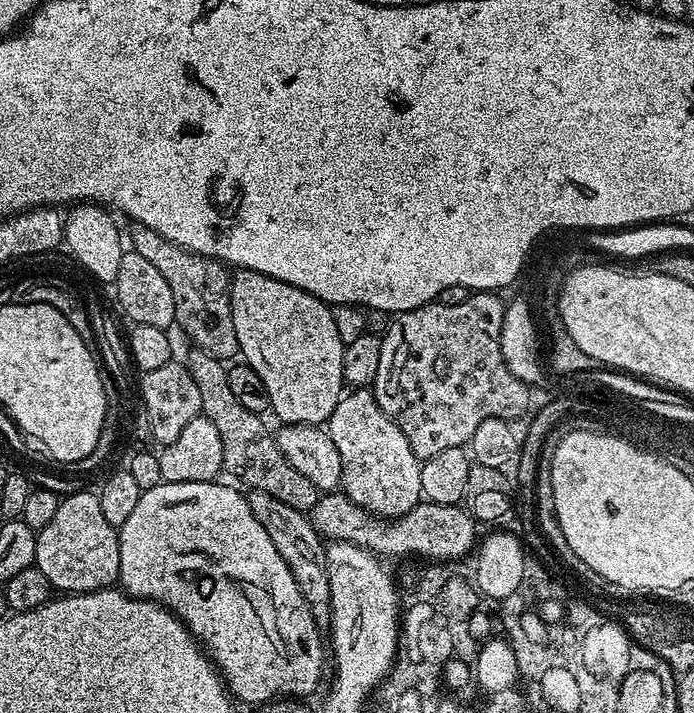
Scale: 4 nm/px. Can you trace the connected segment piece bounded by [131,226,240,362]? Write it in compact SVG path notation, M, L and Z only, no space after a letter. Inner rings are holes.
M143 226L135 229L131 247L146 262L151 262L170 282L170 294L174 294L175 323L193 340L195 347L201 352L209 352L211 356L228 362L239 353L238 334L234 334L234 318L230 306L230 272L218 260L209 260L197 252L188 252L178 247L174 242L159 236L157 232Z

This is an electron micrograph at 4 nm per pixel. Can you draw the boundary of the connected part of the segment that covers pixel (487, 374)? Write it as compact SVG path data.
M476 290L466 302L424 304L421 308L399 313L388 333L383 333L378 374L370 390L376 396L376 405L396 421L402 434L406 434L406 442L410 442L414 454L422 462L434 454L442 454L442 450L467 445L474 430L478 430L486 418L515 420L525 415L530 388L519 381L503 361L499 335L502 334L505 301L496 296L499 295L492 290Z

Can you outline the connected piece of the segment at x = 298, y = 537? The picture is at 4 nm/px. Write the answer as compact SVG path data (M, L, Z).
M249 491L248 511L262 522L262 530L270 534L270 542L274 542L274 550L282 554L282 562L294 574L294 582L298 582L298 590L304 596L310 614L314 614L316 625L322 630L332 623L332 607L330 606L330 578L328 577L328 554L325 541L314 530L311 519L305 513L294 510L294 506L286 506L286 502L278 502L278 498L270 498L270 494Z

